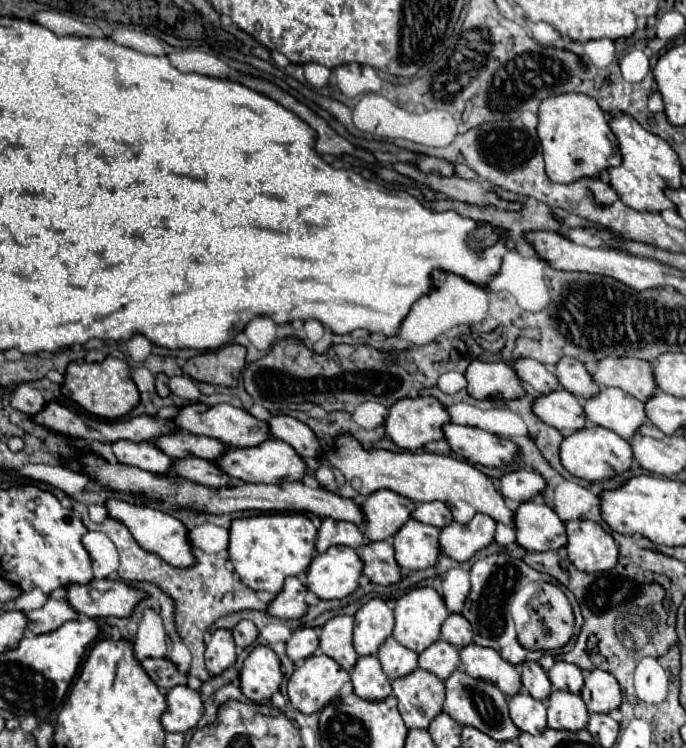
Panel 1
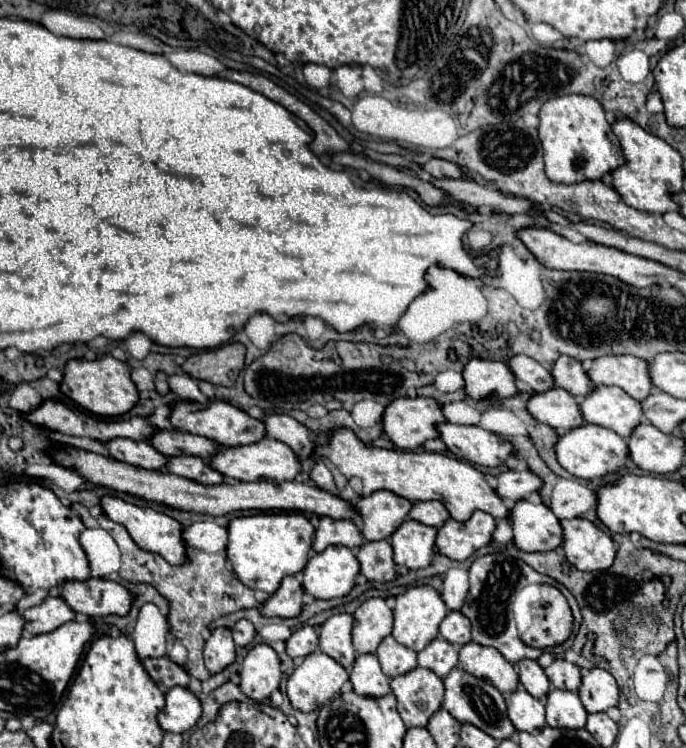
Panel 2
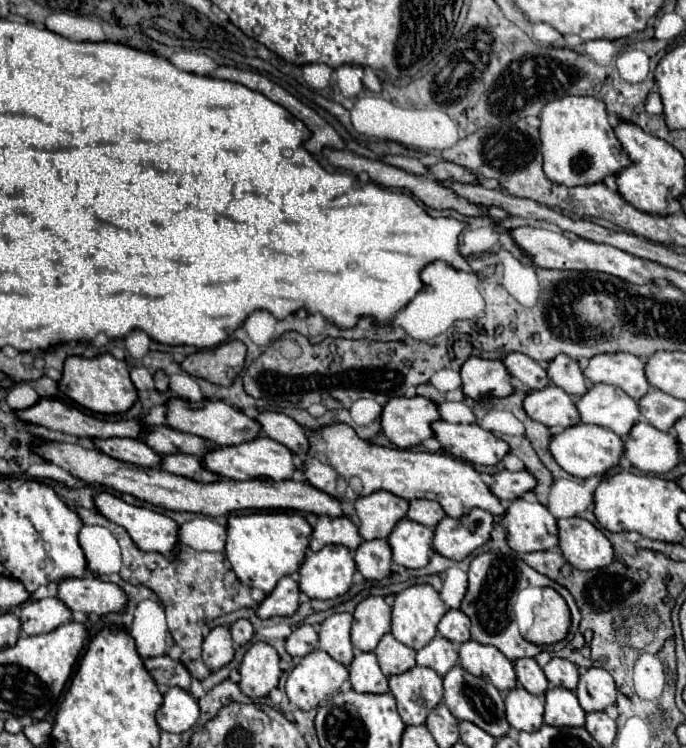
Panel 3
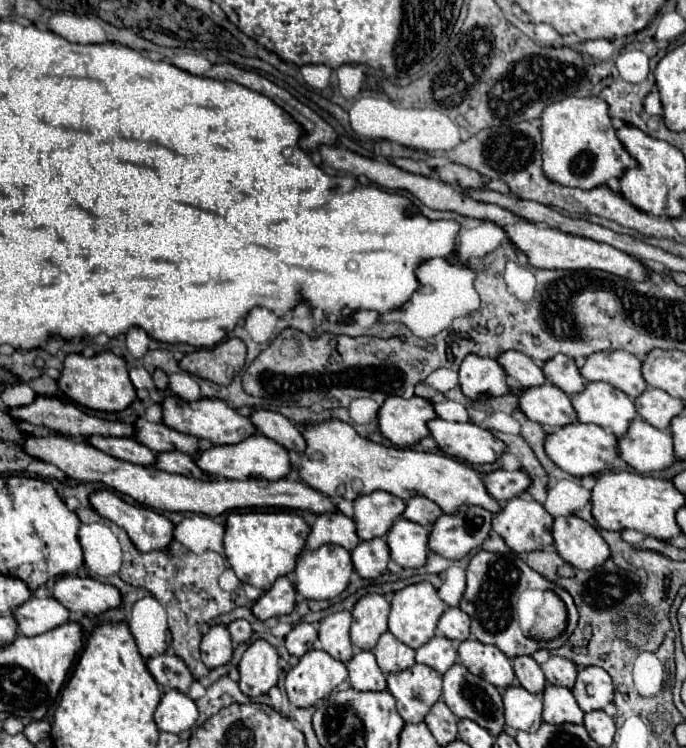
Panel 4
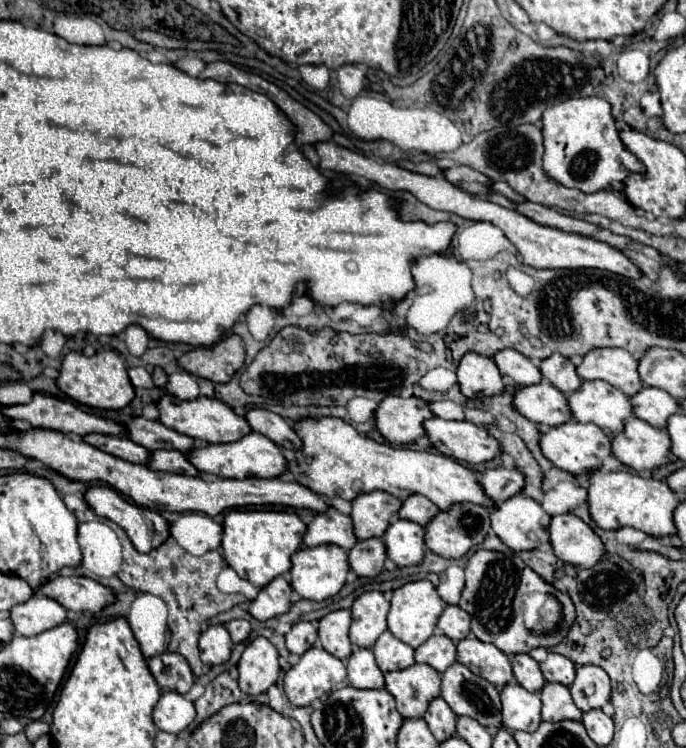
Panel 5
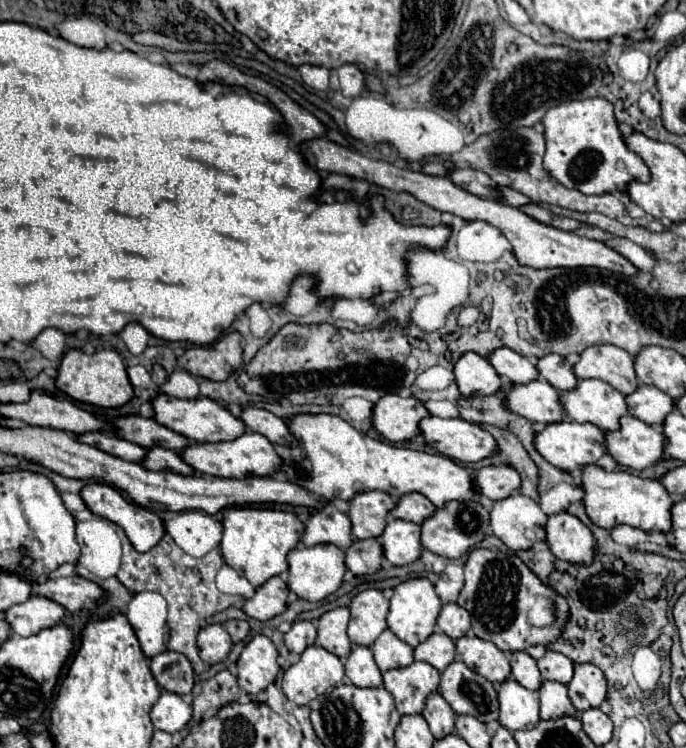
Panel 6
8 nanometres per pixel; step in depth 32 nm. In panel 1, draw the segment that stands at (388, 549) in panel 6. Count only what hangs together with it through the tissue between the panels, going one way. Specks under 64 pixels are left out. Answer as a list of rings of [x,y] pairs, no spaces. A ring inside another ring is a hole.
[[[410,518],[398,534],[394,534],[396,562],[408,570],[424,570],[436,566],[440,550],[440,530]]]

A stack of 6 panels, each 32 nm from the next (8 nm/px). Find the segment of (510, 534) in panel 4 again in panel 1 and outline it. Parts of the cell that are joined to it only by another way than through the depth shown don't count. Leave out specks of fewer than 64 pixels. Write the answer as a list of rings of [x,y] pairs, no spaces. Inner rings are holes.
[[[542,495],[520,504],[516,510],[516,538],[524,550],[560,550],[568,544],[566,526],[558,514],[546,506]]]

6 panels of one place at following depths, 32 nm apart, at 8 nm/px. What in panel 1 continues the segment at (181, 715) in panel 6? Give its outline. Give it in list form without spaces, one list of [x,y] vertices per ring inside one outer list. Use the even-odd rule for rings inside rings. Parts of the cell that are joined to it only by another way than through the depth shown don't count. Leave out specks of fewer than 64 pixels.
[[[176,686],[166,694],[168,708],[162,714],[162,726],[168,732],[188,732],[204,714],[200,692],[188,686]]]

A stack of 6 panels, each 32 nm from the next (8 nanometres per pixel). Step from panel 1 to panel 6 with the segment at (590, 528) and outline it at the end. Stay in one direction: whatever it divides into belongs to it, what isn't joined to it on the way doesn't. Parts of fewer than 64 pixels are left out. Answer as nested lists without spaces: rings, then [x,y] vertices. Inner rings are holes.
[[[552,514],[546,524],[546,538],[552,554],[572,564],[592,564],[596,556],[596,538],[576,516]]]

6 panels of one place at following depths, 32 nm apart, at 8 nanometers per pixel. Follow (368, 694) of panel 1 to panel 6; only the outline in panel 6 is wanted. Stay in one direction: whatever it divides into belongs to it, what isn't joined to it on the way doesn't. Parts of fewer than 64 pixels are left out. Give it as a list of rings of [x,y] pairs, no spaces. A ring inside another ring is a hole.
[[[352,646],[352,652],[346,658],[346,676],[358,688],[380,688],[384,684],[382,672],[366,646]]]

